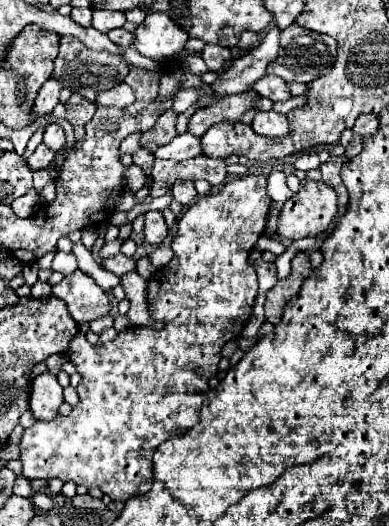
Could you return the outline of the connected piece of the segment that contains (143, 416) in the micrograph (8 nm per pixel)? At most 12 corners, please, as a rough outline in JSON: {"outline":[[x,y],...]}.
{"outline":[[231,179],[179,219],[153,327],[69,343],[79,403],[23,477],[145,495],[257,297],[271,205]]}

